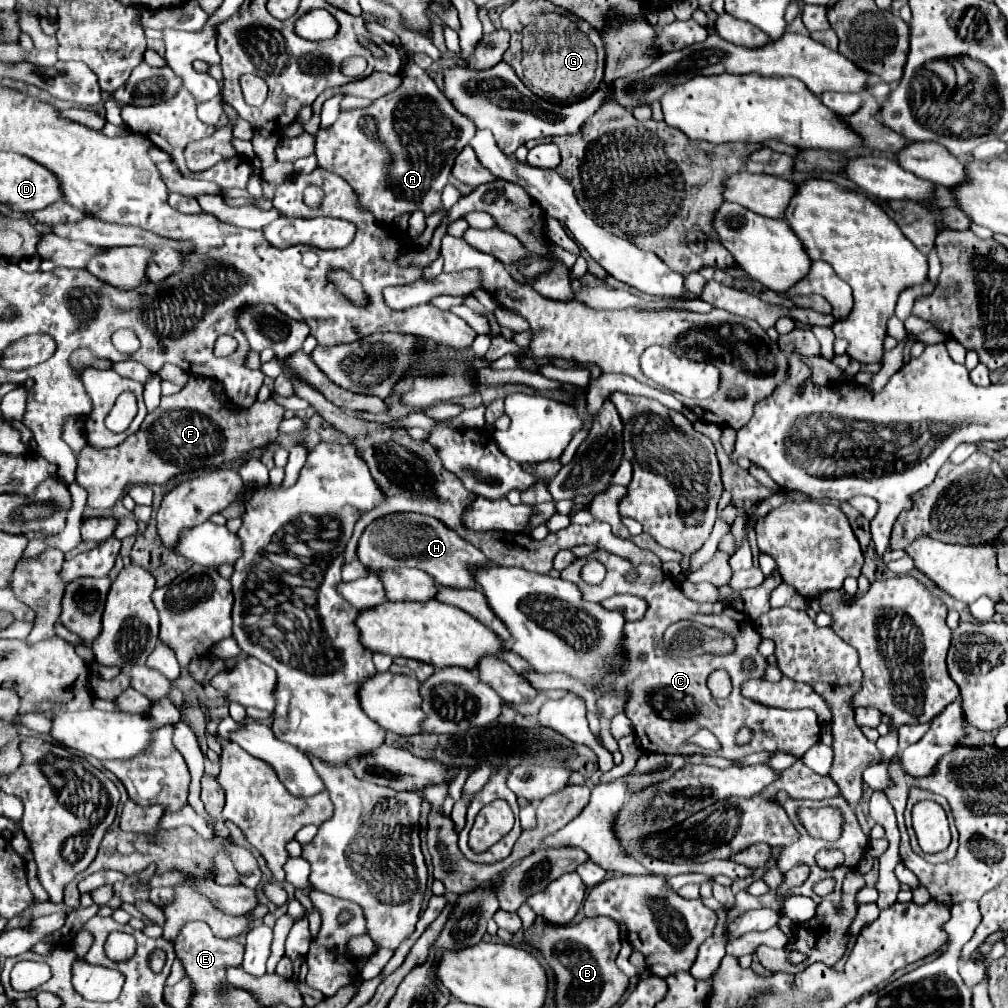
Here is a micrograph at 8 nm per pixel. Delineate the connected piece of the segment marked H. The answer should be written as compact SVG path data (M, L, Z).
M388 514L374 520L362 534L358 544L358 560L368 570L386 570L394 566L412 566L430 572L440 586L474 588L474 568L486 568L490 562L468 540L446 528L440 520L424 514Z

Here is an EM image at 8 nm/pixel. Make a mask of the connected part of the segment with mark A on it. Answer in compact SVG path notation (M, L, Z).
M412 64L402 72L400 88L374 100L368 108L340 112L338 120L330 128L316 132L316 158L320 168L342 176L352 186L360 210L368 210L378 220L390 224L400 214L422 210L430 216L442 210L440 194L448 184L454 158L468 146L474 132L474 124L470 124L470 120L466 120L466 116L462 116L462 112L458 112L446 96L442 96L442 90L426 74L426 70Z

